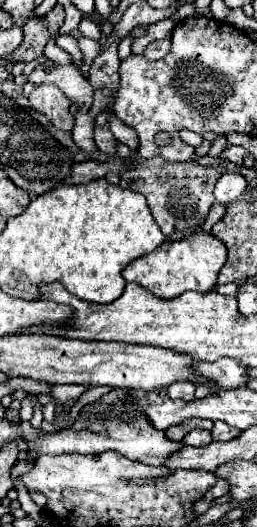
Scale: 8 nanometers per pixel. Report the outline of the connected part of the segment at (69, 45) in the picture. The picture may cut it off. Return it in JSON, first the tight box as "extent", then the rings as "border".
{"extent":[55,35,83,69],"border":[[[64,35],[56,37],[55,42],[60,48],[65,51],[69,51],[73,58],[74,64],[78,67],[78,69],[80,69],[83,65],[83,54],[78,47],[77,39],[70,35]]]}

